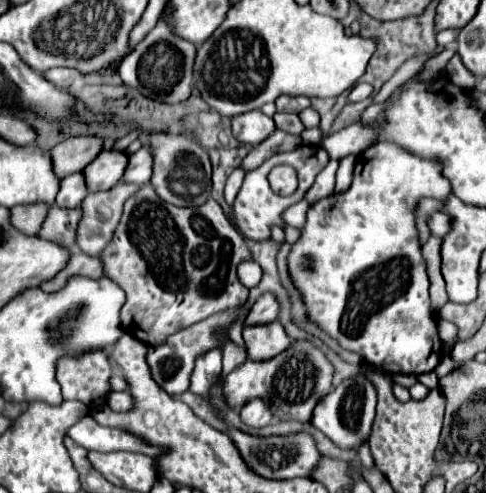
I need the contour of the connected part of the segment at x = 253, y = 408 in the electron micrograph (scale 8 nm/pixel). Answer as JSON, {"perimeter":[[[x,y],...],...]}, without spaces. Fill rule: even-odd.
{"perimeter":[[[253,399],[243,405],[241,419],[251,427],[265,427],[273,419],[273,413],[265,399]]]}

